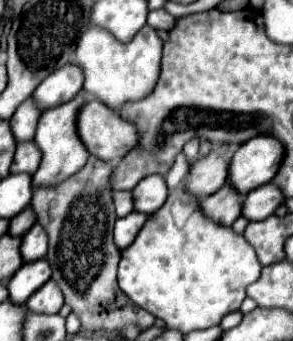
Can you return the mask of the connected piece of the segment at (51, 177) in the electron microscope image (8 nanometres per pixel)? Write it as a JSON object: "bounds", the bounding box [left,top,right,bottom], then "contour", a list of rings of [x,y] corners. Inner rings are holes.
{"bounds":[33,90,89,188],"contour":[[[81,90],[81,92],[77,92],[77,96],[73,100],[69,100],[69,104],[59,104],[59,106],[53,106],[47,112],[43,112],[39,126],[37,126],[37,134],[35,134],[35,142],[43,152],[41,166],[33,174],[35,188],[37,188],[37,184],[59,184],[61,180],[65,180],[65,176],[71,176],[73,172],[77,172],[85,166],[89,152],[85,150],[85,144],[77,136],[77,116],[79,116],[81,106],[87,100],[89,100],[89,94],[85,90]]]}

